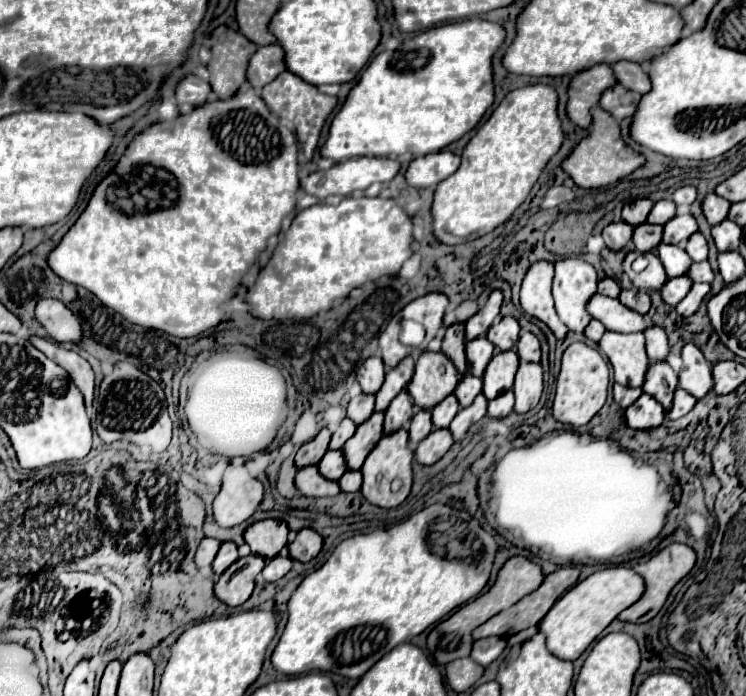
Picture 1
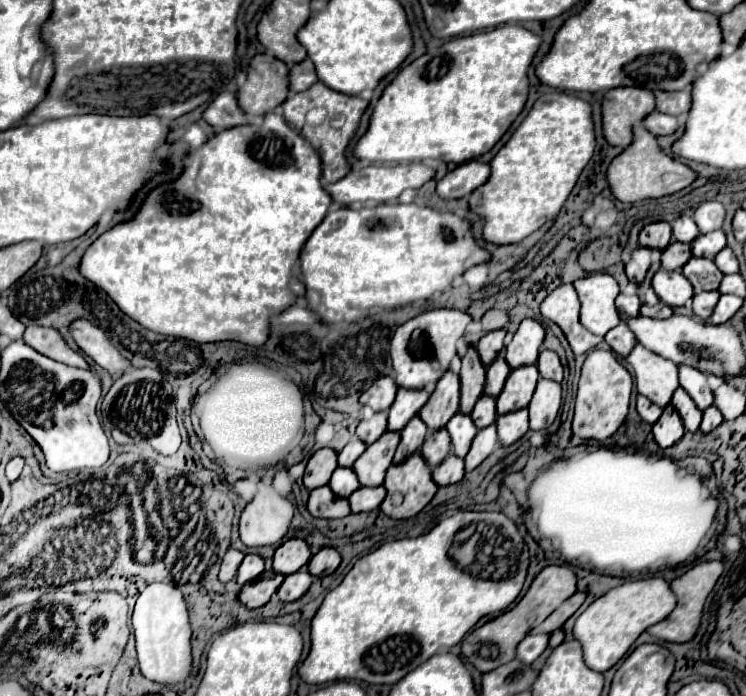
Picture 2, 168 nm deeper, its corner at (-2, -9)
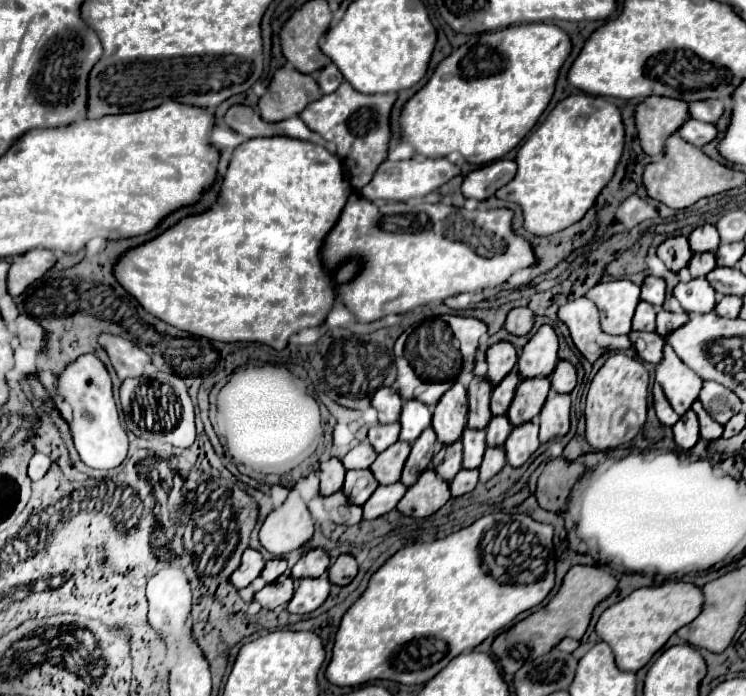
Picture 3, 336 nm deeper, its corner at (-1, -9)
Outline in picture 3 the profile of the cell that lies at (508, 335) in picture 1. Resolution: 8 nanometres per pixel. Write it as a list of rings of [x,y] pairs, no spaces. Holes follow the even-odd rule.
[[[543,325],[541,329],[535,331],[531,341],[523,347],[523,353],[519,357],[519,375],[523,379],[533,379],[533,377],[549,377],[551,371],[557,367],[557,335],[553,327]]]

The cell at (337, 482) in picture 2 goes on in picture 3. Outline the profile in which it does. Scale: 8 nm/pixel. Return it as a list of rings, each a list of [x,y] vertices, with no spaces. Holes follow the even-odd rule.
[[[369,469],[365,471],[347,471],[343,493],[347,495],[349,503],[363,505],[379,487],[379,481],[371,475]]]

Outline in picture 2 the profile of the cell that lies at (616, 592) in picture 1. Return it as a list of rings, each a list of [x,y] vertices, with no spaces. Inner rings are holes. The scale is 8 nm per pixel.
[[[648,577],[638,581],[626,581],[602,597],[594,599],[588,609],[576,619],[572,633],[574,639],[582,647],[582,657],[586,667],[592,671],[606,671],[616,665],[624,653],[630,651],[634,639],[650,625],[658,623],[672,611],[676,605],[676,597],[670,591],[668,583],[660,577]]]

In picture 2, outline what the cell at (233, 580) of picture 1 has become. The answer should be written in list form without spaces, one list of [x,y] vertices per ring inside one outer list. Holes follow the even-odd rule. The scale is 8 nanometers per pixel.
[[[266,573],[266,575],[246,583],[242,587],[242,591],[238,593],[238,601],[248,609],[262,607],[264,603],[268,603],[270,595],[280,587],[282,579],[284,579],[284,575],[280,575],[280,573]]]

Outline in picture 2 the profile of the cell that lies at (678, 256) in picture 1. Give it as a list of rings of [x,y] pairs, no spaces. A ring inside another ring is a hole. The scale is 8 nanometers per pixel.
[[[692,257],[688,263],[684,263],[682,273],[690,279],[694,291],[714,291],[722,279],[722,273],[716,269],[716,265],[710,259],[700,257]]]

